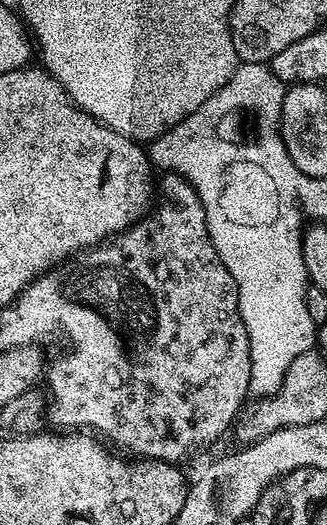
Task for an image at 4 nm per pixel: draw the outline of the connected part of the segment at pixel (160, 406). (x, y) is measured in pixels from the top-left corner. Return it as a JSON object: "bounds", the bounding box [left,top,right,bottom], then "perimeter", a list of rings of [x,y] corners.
{"bounds":[18,174,252,462],"perimeter":[[[166,174],[161,177],[160,183],[157,185],[156,203],[153,205],[152,211],[143,216],[138,223],[126,228],[123,232],[119,232],[109,242],[103,242],[93,248],[86,249],[85,252],[79,252],[73,258],[63,260],[60,264],[55,264],[50,271],[45,272],[43,276],[39,276],[37,280],[28,285],[25,290],[18,296],[18,316],[22,316],[22,320],[26,320],[26,324],[30,324],[30,336],[35,342],[42,342],[49,336],[54,336],[59,332],[60,335],[66,336],[66,340],[70,343],[71,352],[66,352],[63,356],[58,356],[54,361],[49,361],[48,367],[44,372],[44,384],[50,387],[48,391],[48,403],[46,405],[46,420],[49,427],[54,430],[93,430],[99,437],[105,438],[111,445],[114,445],[118,440],[122,440],[123,453],[129,454],[134,458],[144,460],[169,460],[171,462],[182,462],[182,459],[189,454],[193,448],[202,448],[205,444],[210,444],[213,440],[218,440],[226,432],[226,427],[235,423],[236,417],[239,415],[240,409],[247,403],[250,393],[250,375],[252,374],[252,358],[250,357],[250,347],[248,346],[248,330],[244,330],[244,322],[240,318],[240,310],[238,309],[238,287],[234,285],[234,279],[228,270],[220,262],[220,258],[216,254],[216,250],[210,241],[208,228],[206,226],[206,215],[204,214],[204,206],[200,202],[200,198],[196,194],[196,190],[188,183],[183,176],[177,174]]]}

